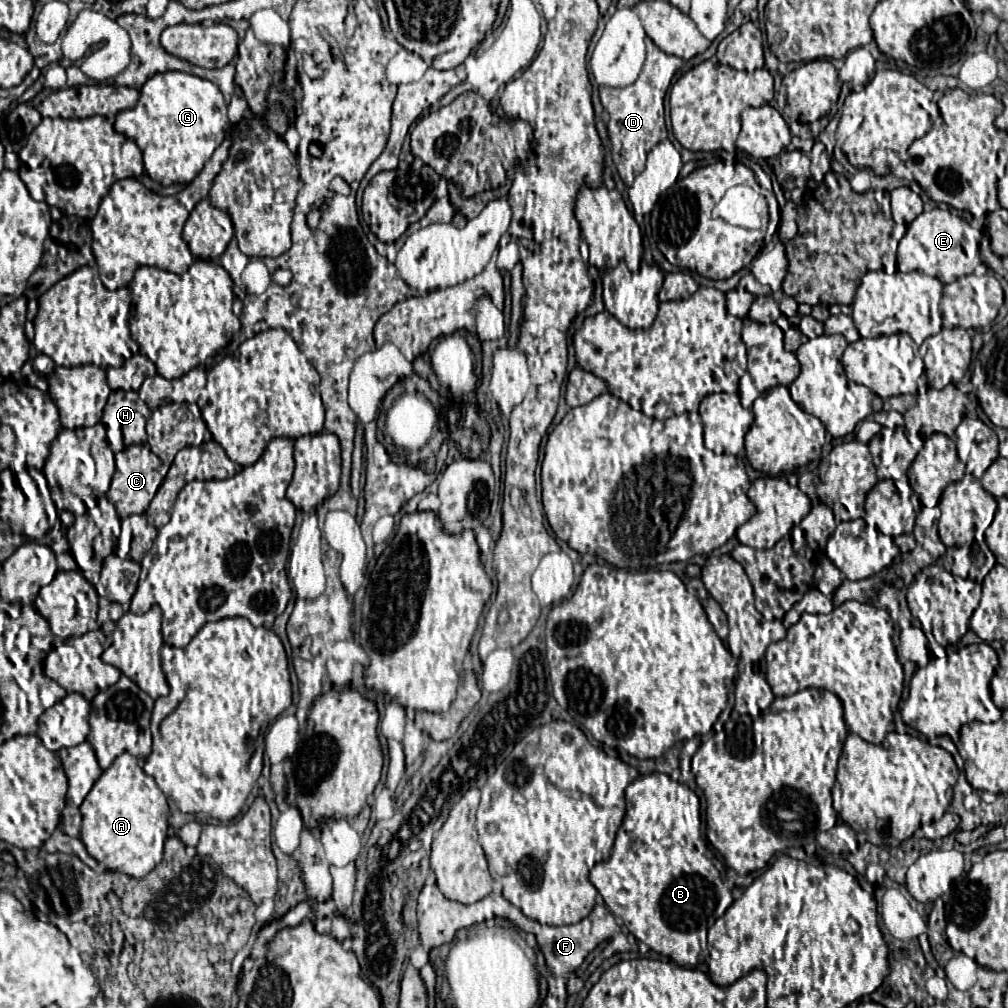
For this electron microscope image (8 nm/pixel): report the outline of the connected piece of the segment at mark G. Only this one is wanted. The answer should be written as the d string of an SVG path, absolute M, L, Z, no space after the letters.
M186 72L154 74L132 110L116 114L114 128L134 140L144 154L146 174L162 186L190 184L230 132L226 100L216 84Z

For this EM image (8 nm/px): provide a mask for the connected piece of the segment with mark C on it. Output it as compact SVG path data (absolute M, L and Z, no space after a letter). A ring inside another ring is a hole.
M138 444L124 448L116 454L116 474L112 478L110 490L106 492L108 500L116 506L120 518L128 518L132 514L144 514L150 504L150 500L161 486L171 464L164 464L147 444Z

